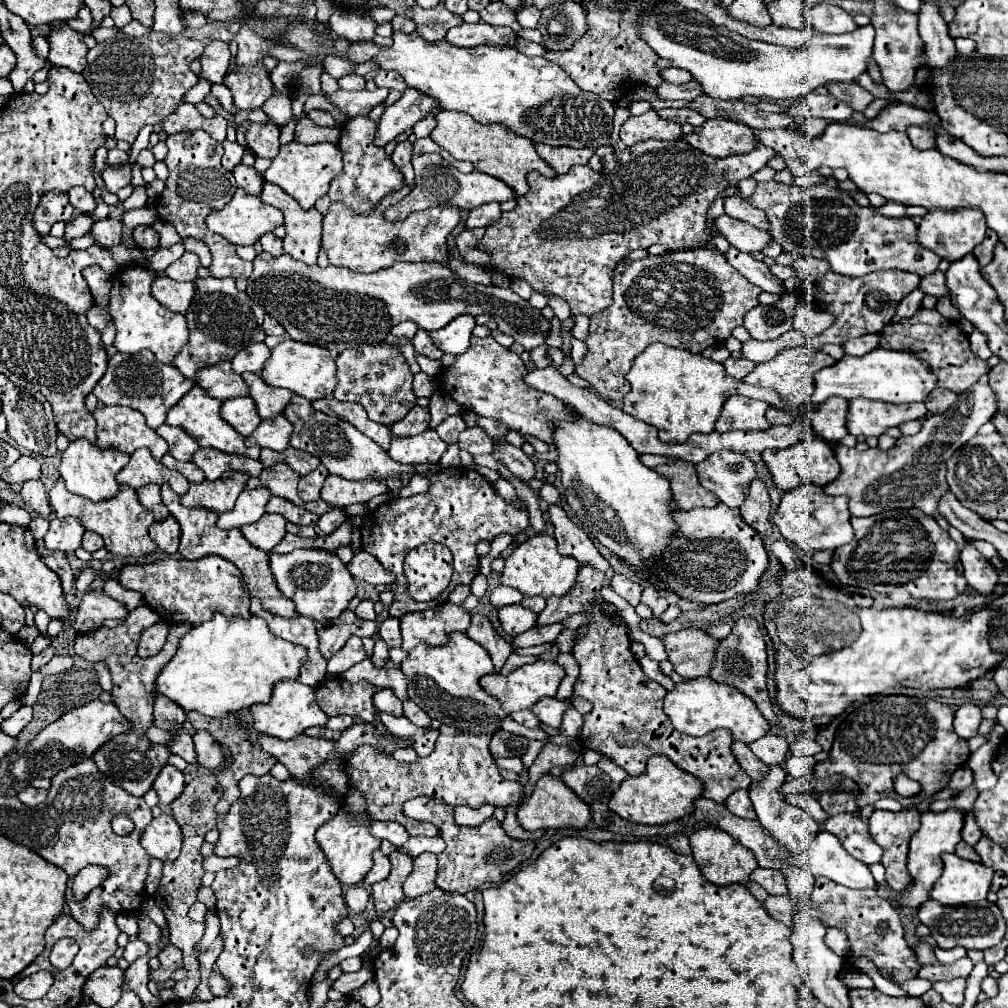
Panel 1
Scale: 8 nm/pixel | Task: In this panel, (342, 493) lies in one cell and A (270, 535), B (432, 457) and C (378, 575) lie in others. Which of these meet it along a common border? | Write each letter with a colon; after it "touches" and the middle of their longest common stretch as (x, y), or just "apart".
A: apart
B: apart
C: apart

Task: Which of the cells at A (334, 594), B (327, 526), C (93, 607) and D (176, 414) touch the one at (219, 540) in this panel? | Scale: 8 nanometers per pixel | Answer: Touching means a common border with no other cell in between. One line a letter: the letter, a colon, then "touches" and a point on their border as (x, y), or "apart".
A: touches (278, 588)
B: apart
C: apart
D: apart

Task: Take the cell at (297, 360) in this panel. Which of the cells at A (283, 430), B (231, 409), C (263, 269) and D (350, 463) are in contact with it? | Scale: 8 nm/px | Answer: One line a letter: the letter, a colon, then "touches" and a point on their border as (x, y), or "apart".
A: apart
B: apart
C: touches (311, 344)
D: touches (304, 397)

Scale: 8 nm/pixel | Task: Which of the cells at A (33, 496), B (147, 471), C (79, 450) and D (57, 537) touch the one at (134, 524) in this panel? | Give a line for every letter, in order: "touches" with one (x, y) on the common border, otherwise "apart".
A: touches (50, 504)
B: touches (128, 485)
C: touches (84, 496)
D: touches (72, 516)

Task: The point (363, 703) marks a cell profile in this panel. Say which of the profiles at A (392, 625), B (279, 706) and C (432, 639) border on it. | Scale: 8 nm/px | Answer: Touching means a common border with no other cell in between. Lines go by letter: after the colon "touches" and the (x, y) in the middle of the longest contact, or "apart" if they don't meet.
A: apart
B: touches (319, 703)
C: apart

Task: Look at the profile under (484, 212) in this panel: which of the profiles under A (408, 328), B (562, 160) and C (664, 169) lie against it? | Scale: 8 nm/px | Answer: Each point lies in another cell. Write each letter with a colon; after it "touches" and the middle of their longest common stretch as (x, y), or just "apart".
A: apart
B: apart
C: touches (495, 222)

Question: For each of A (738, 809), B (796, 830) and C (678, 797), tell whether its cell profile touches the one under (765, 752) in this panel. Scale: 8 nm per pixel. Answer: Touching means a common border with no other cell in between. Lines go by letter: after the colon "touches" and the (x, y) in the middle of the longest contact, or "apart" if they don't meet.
A: apart
B: touches (775, 764)
C: apart

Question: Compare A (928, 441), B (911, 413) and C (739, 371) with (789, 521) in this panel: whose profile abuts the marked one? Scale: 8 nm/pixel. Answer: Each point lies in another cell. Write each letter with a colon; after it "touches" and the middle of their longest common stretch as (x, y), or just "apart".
A: touches (840, 495)
B: apart
C: apart

